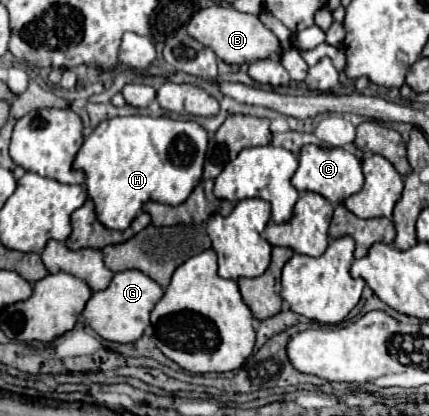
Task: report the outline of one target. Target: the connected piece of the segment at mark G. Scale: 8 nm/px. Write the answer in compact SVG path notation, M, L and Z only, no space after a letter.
M132 269L116 273L108 289L92 293L90 301L86 303L82 317L86 323L106 341L118 341L118 343L134 343L142 337L144 329L150 325L150 311L164 297L162 287L152 281L148 275Z

